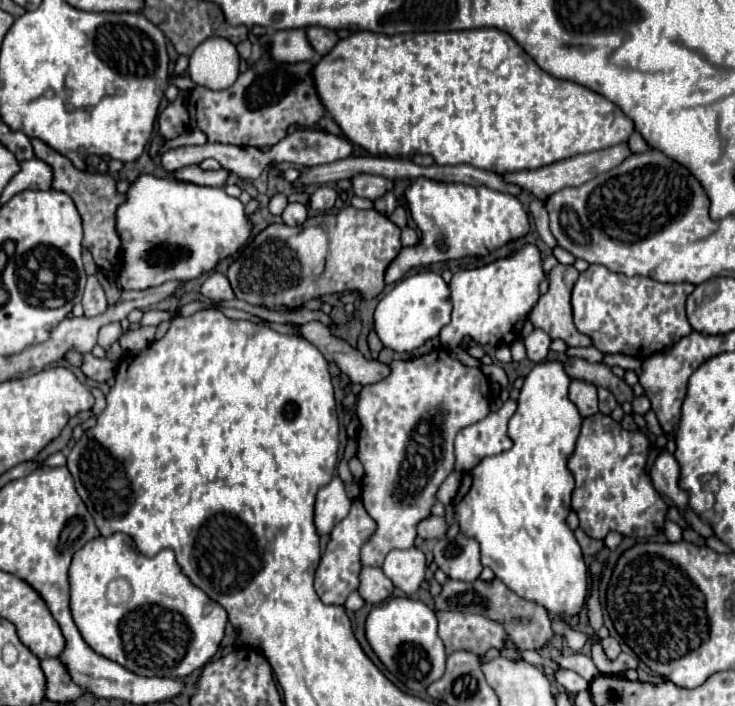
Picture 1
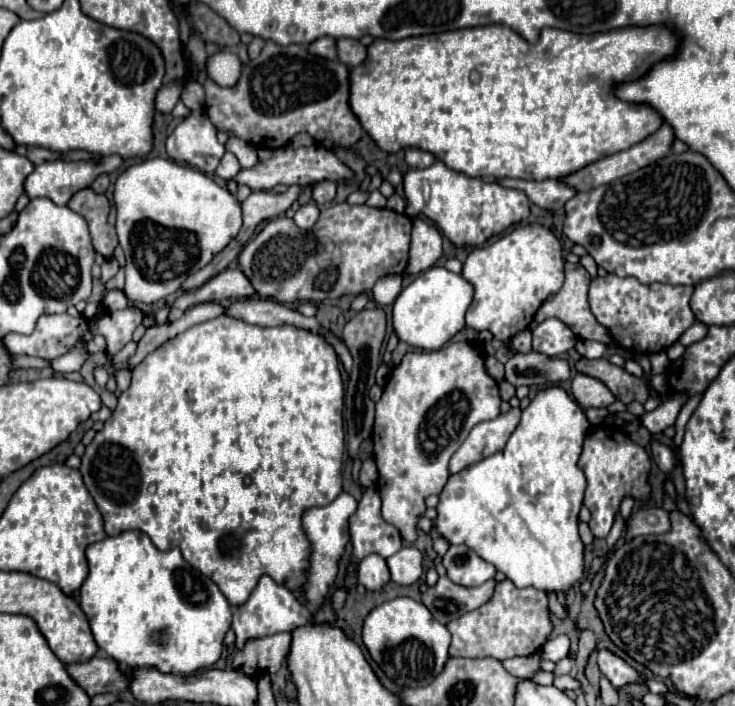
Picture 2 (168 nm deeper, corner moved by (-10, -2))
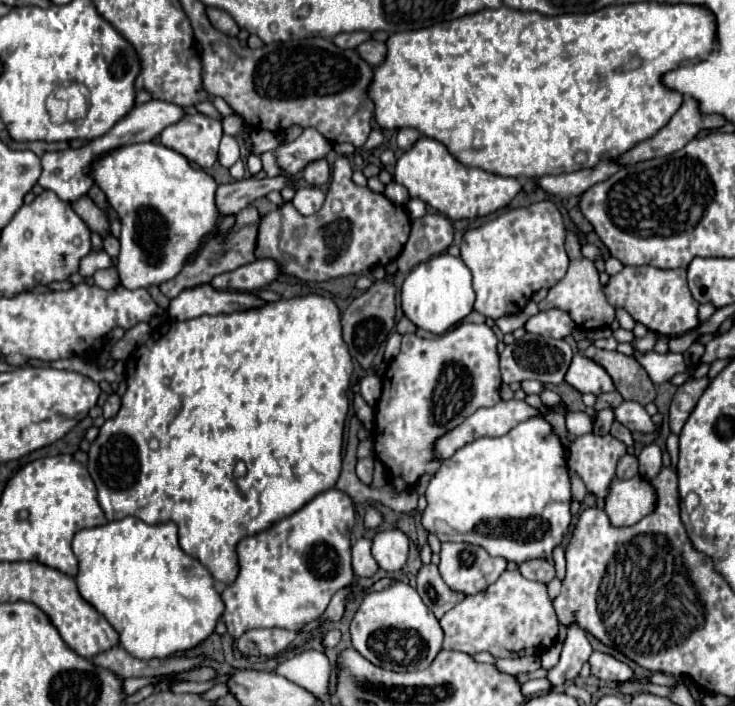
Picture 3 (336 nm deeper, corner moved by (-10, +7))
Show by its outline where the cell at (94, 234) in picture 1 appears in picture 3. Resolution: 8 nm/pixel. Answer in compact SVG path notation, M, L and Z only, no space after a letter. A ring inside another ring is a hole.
M81 196L79 200L71 202L73 210L85 220L91 232L97 232L101 238L109 236L109 218L103 208L99 208L89 196Z

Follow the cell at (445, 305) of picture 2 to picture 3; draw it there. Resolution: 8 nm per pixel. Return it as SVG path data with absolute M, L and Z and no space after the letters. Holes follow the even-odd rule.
M447 252L425 260L415 266L403 282L401 288L401 308L403 314L417 326L431 334L443 334L461 322L471 310L475 302L475 290L471 284L471 270L463 264L461 258L455 258Z

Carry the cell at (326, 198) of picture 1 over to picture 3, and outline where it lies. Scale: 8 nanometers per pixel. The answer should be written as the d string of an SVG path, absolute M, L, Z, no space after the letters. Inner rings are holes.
M317 160L311 162L305 170L303 170L303 178L309 186L323 186L329 182L331 178L331 168L327 164L327 160Z

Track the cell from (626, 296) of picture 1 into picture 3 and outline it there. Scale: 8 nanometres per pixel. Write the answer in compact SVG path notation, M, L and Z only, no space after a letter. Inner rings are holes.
M625 266L621 272L613 274L603 286L603 294L613 308L627 310L635 322L645 324L651 332L681 336L697 328L697 308L699 302L691 296L687 288L685 270L659 270L653 266Z

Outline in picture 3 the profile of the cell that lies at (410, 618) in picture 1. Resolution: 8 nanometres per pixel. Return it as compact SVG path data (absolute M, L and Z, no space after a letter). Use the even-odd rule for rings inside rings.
M405 582L367 594L351 620L351 640L355 650L371 664L393 672L425 670L441 652L443 638L445 634L435 614L423 604L417 590Z

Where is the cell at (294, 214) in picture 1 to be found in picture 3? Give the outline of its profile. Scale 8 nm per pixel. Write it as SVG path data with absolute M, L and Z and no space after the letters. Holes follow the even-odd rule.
M305 186L305 188L297 190L297 194L295 194L295 198L291 202L293 202L293 206L297 208L299 214L311 216L323 206L323 200L325 200L325 194L321 192L321 188Z

